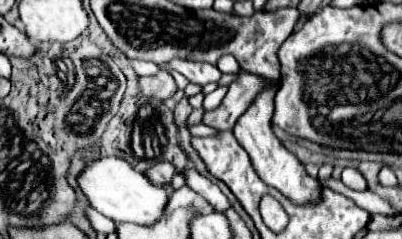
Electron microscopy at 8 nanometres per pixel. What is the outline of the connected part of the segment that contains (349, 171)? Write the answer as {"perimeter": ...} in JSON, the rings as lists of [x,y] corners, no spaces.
{"perimeter":[[[347,167],[341,174],[342,182],[350,189],[356,189],[356,191],[366,191],[367,181],[356,171],[353,167]]]}

